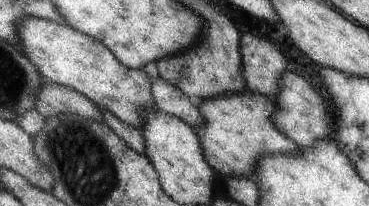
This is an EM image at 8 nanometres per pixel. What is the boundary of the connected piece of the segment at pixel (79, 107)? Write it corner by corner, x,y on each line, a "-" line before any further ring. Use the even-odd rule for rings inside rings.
44,80
43,86
39,87
39,94
35,97
35,108
44,117
68,111
82,118
92,118
97,122
103,121
102,111
95,102
72,88

